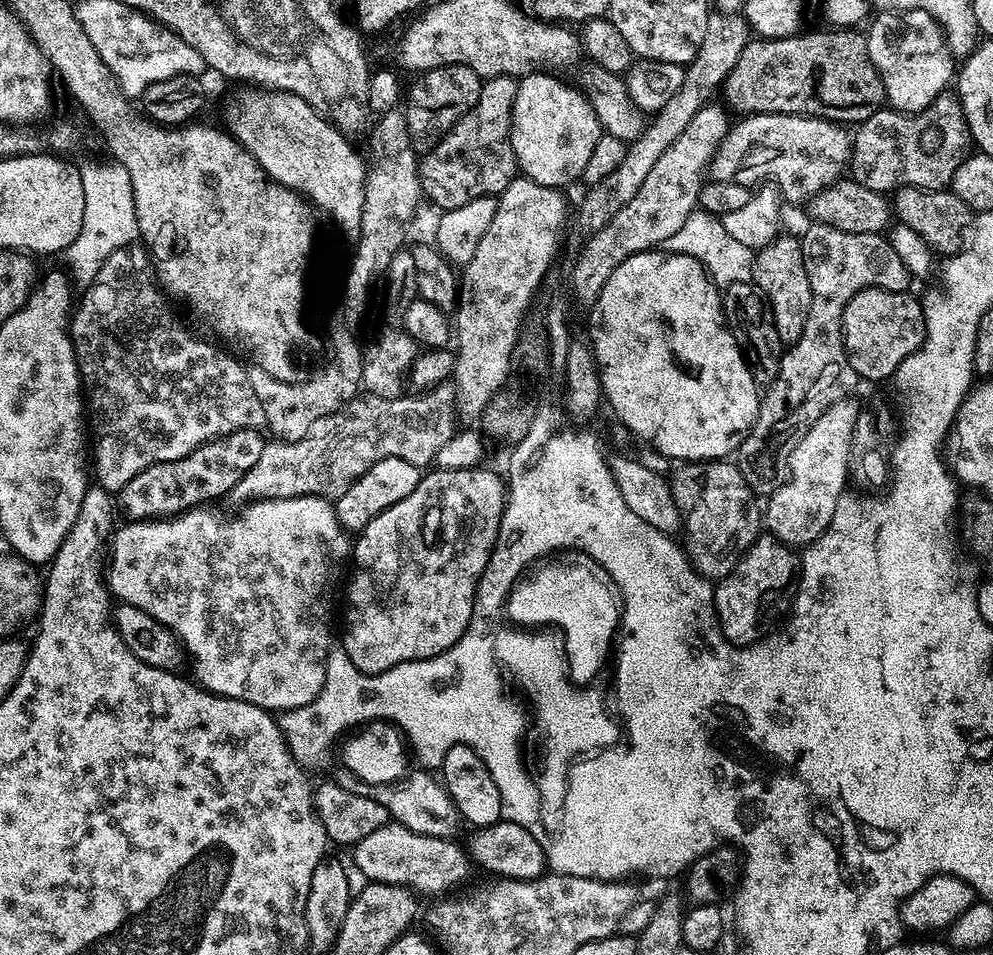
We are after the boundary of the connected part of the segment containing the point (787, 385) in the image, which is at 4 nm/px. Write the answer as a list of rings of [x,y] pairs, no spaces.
[[[809,223],[804,236],[800,240],[802,254],[806,262],[806,274],[810,278],[812,301],[810,302],[810,318],[806,322],[806,330],[802,330],[802,338],[797,344],[791,345],[780,357],[780,371],[775,380],[767,385],[766,391],[760,397],[760,409],[751,428],[743,433],[734,453],[734,463],[739,468],[742,478],[750,486],[750,490],[757,497],[768,498],[773,492],[783,486],[788,470],[788,459],[798,446],[798,442],[822,418],[824,411],[834,402],[845,399],[858,377],[850,366],[848,356],[844,352],[844,331],[842,318],[850,298],[858,294],[863,288],[885,288],[891,292],[909,291],[910,275],[902,259],[894,252],[894,246],[883,235],[871,232],[870,234],[854,234],[832,228],[828,224]]]

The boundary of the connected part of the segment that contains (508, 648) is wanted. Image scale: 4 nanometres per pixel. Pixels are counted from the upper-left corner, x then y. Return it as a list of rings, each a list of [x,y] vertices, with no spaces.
[[[524,626],[507,627],[497,627],[492,633],[496,659],[509,673],[512,671],[516,675],[517,682],[524,687],[525,694],[536,707],[536,716],[544,731],[544,748],[548,751],[540,768],[540,776],[538,772],[540,822],[545,826],[556,826],[564,813],[568,774],[574,761],[585,754],[611,749],[619,736],[621,739],[622,728],[617,721],[616,724],[612,721],[611,714],[604,709],[604,700],[596,686],[572,683],[564,645],[555,631],[529,630]]]

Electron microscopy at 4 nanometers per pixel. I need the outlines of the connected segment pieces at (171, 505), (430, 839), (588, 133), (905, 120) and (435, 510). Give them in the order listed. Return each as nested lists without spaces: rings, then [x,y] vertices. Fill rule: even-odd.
[[[243,428],[229,434],[230,442],[227,442],[226,448],[212,448],[210,460],[202,460],[202,449],[200,448],[200,454],[194,454],[194,458],[190,458],[190,453],[188,453],[181,460],[172,460],[168,464],[155,464],[142,470],[142,474],[138,474],[130,482],[126,482],[126,486],[118,494],[118,508],[128,515],[129,521],[141,522],[178,516],[181,512],[207,505],[209,503],[207,500],[216,500],[219,496],[227,497],[231,493],[232,487],[252,469],[254,462],[258,462],[258,458],[262,458],[266,440],[260,435],[261,433],[257,429]]]
[[[390,822],[386,826],[382,826],[382,830],[374,830],[374,834],[366,834],[366,838],[362,838],[351,849],[351,863],[358,866],[358,870],[362,870],[362,874],[366,874],[369,882],[378,884],[403,884],[405,887],[411,888],[417,894],[423,892],[440,892],[436,894],[444,894],[455,884],[460,884],[468,876],[468,868],[470,869],[470,860],[466,855],[465,849],[460,848],[456,844],[451,844],[451,839],[443,836],[427,836],[426,834],[418,834],[411,832],[406,826]]]
[[[552,74],[519,77],[512,102],[510,141],[516,167],[527,179],[564,190],[567,184],[583,177],[602,129],[588,98],[558,80]]]
[[[955,94],[934,98],[926,110],[915,114],[881,107],[870,118],[859,121],[857,128],[860,129],[856,136],[854,132],[850,140],[851,179],[881,194],[891,193],[901,186],[947,189],[954,170],[962,166],[973,147],[966,114]]]
[[[485,466],[475,468],[463,468],[462,470],[436,470],[433,476],[421,475],[418,486],[402,498],[402,502],[388,508],[382,514],[378,514],[358,534],[357,542],[354,544],[354,560],[356,556],[356,569],[352,572],[352,581],[348,584],[348,612],[344,616],[344,641],[342,647],[344,652],[354,662],[354,666],[361,670],[383,670],[393,668],[401,660],[429,660],[433,654],[444,652],[449,644],[454,643],[457,638],[463,637],[466,622],[472,619],[472,602],[474,590],[480,581],[480,572],[486,570],[488,554],[496,544],[496,529],[502,522],[504,505],[506,503],[506,484],[500,480]]]

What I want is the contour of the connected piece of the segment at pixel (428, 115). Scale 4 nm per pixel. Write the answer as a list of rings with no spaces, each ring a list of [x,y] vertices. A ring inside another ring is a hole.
[[[447,64],[441,68],[431,68],[429,72],[417,75],[413,80],[416,81],[409,92],[407,89],[402,111],[412,149],[417,154],[423,154],[429,152],[440,137],[453,128],[462,114],[472,109],[474,102],[478,102],[482,78],[477,72],[470,70],[470,66]]]

